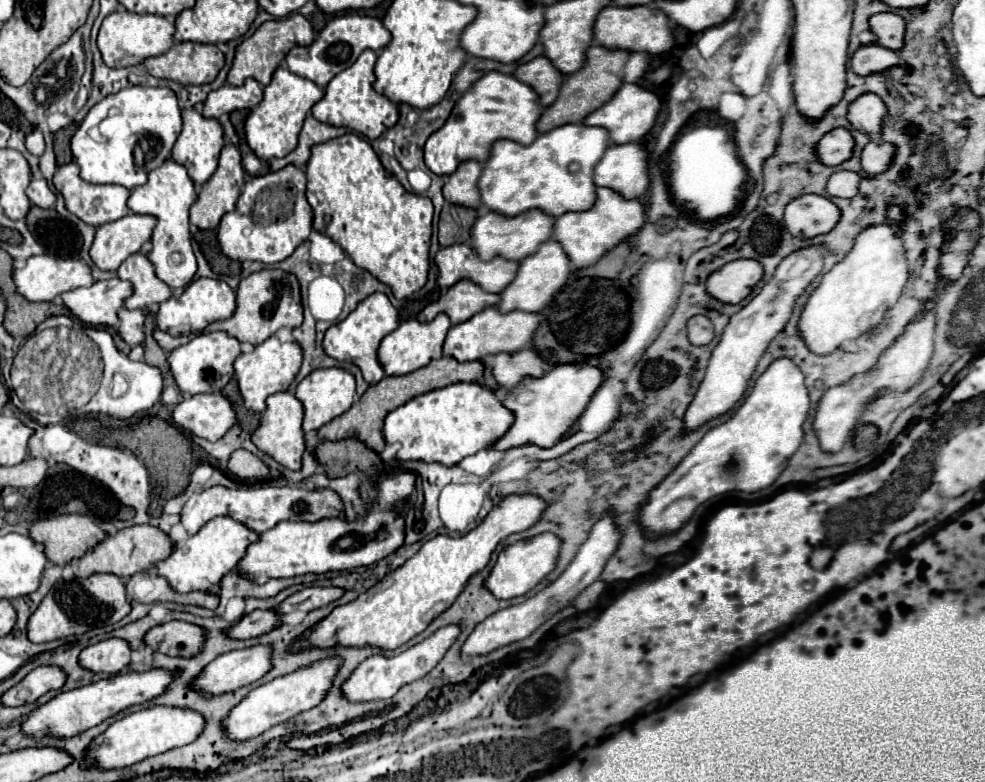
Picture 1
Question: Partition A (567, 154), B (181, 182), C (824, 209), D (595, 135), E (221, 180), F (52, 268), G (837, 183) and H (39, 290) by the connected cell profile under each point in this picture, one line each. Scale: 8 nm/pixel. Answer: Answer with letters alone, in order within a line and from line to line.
A D
B
C
E
F H
G

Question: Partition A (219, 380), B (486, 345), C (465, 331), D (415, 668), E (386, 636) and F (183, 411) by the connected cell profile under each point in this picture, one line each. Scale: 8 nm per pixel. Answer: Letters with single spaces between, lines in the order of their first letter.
A
B C
D
E
F

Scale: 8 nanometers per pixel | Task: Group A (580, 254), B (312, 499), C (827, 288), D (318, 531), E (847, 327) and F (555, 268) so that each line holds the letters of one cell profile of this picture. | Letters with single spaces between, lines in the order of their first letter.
A
B
C E
D
F

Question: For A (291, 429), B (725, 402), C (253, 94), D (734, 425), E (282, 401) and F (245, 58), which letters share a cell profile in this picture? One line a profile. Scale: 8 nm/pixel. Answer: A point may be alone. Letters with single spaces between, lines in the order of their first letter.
A E
B
C
D
F

